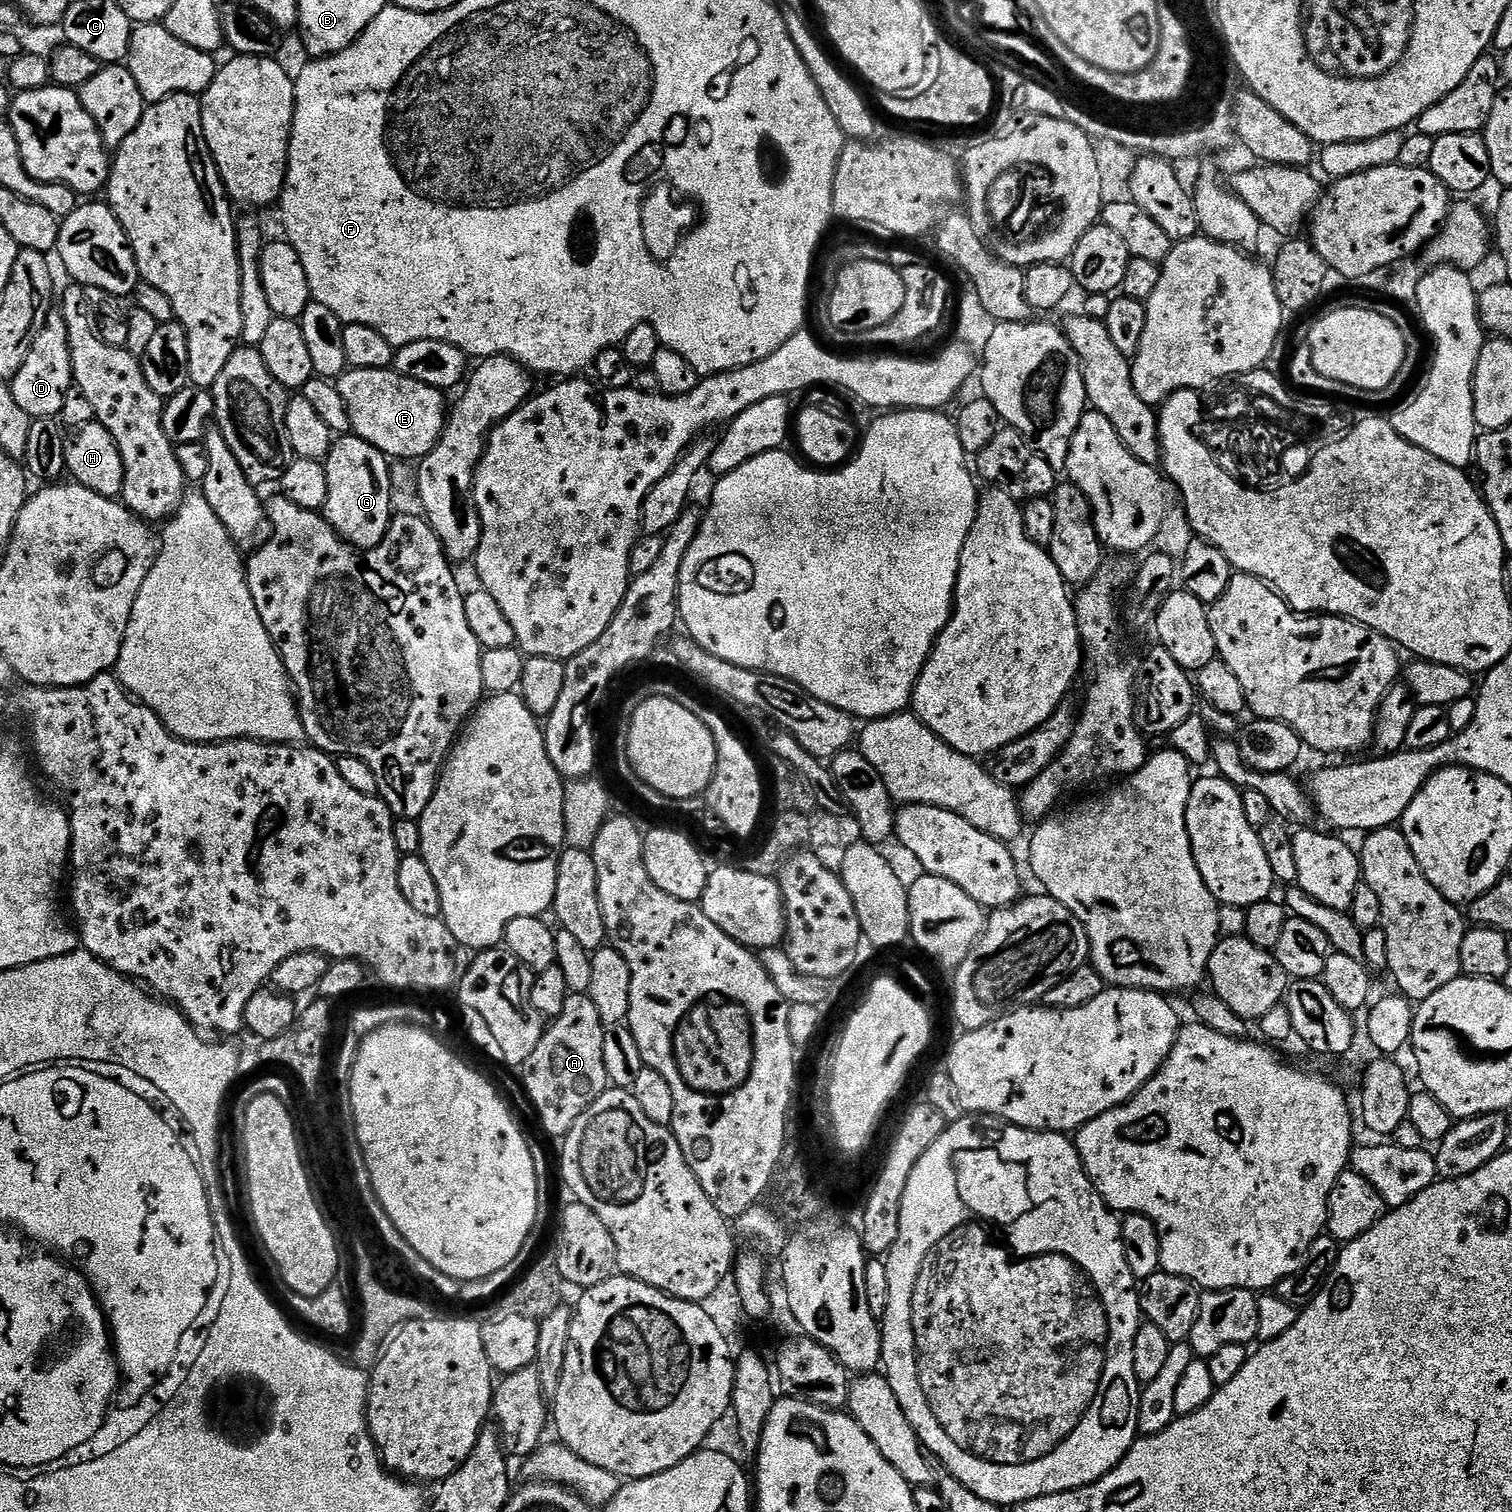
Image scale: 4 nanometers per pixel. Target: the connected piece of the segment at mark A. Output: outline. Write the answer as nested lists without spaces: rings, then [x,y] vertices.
[[[569,994],[562,1014],[558,1014],[545,1027],[544,1036],[538,1042],[538,1050],[522,1066],[524,1088],[540,1115],[540,1124],[548,1136],[563,1138],[586,1114],[586,1110],[610,1087],[606,1058],[602,1054],[605,1024],[598,1018],[598,1006],[594,1006],[587,994]]]

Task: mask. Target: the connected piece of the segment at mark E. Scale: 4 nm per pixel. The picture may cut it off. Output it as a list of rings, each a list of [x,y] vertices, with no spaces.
[[[348,368],[335,385],[342,394],[342,402],[346,402],[354,435],[370,442],[370,446],[393,461],[419,462],[440,441],[450,415],[441,389],[406,378],[392,368]]]

